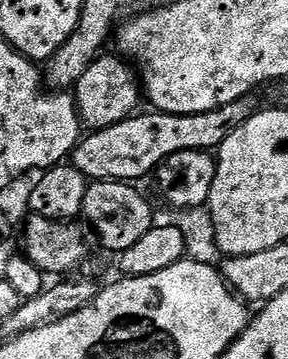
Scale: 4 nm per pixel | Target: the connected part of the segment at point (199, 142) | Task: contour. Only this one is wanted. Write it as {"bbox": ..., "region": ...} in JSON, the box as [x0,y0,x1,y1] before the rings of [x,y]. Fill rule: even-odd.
{"bbox":[70,100,253,183],"region":[[[247,100],[235,101],[229,105],[218,107],[209,113],[195,113],[194,115],[174,115],[173,113],[158,113],[155,111],[141,112],[139,115],[133,115],[120,121],[117,125],[111,125],[105,129],[97,129],[89,132],[81,141],[79,141],[70,154],[70,163],[82,175],[87,177],[89,182],[94,181],[127,181],[129,183],[139,182],[139,177],[151,174],[166,159],[166,155],[175,155],[177,151],[205,151],[219,150],[233,131],[242,127],[242,123],[252,116],[253,106],[248,106]]]}

